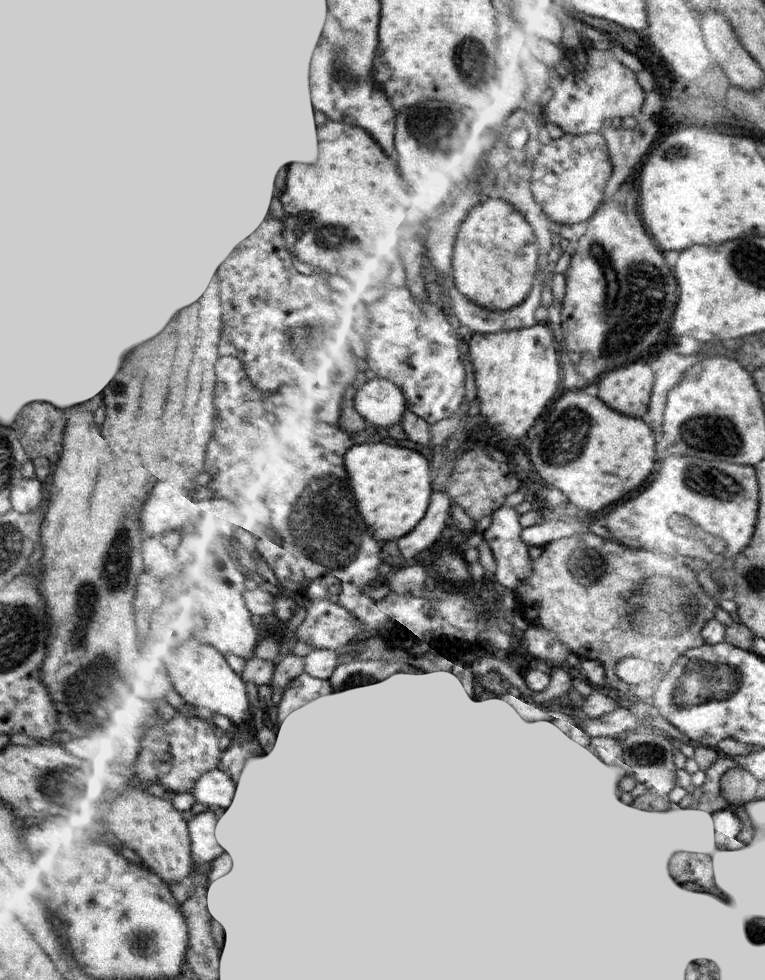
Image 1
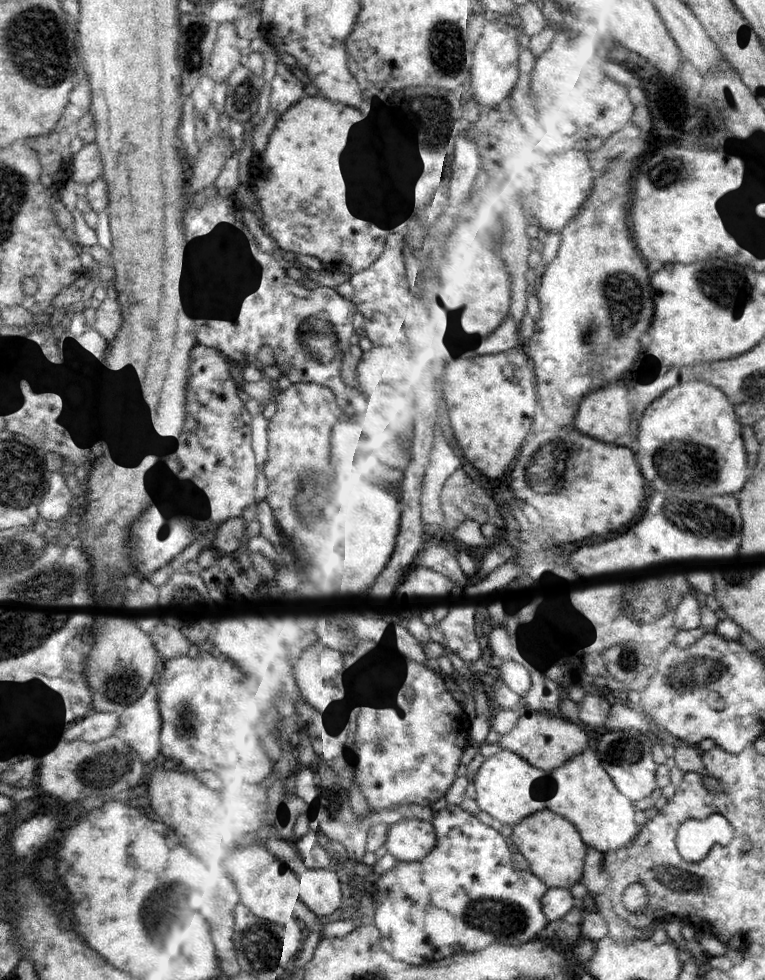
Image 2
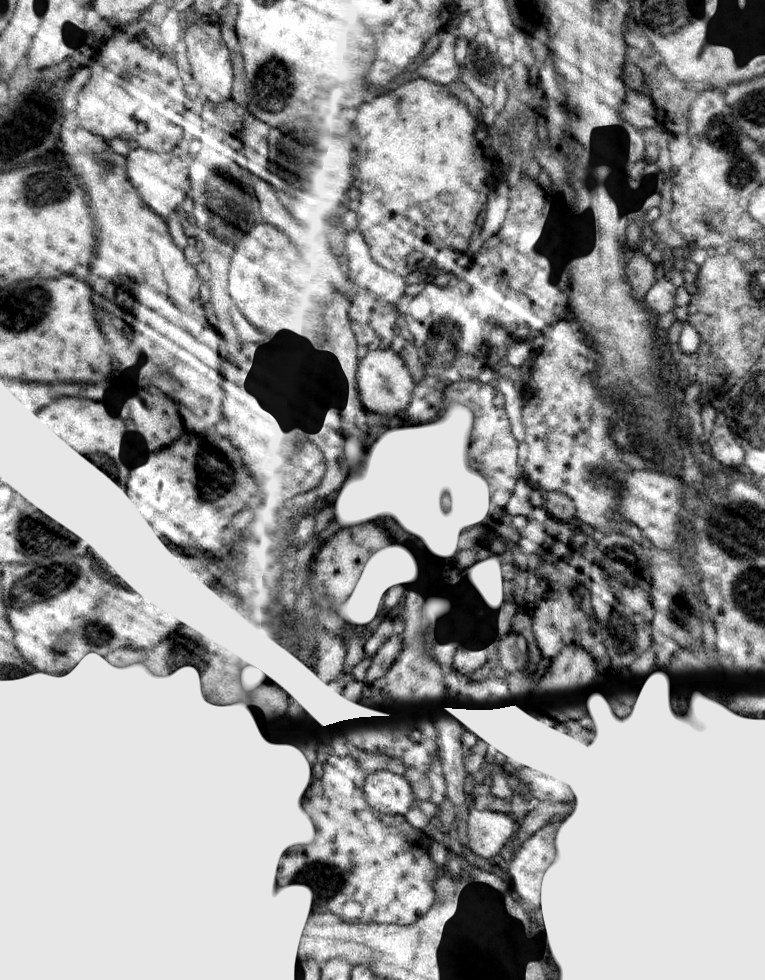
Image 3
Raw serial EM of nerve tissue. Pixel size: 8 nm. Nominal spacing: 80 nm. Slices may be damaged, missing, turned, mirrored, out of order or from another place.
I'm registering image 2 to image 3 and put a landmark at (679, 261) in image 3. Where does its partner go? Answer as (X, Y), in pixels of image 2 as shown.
(70, 315)

